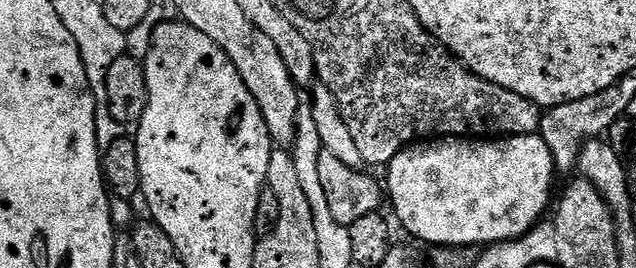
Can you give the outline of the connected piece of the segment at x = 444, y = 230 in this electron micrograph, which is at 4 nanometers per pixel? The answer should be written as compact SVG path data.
M531 133L530 135L522 135L521 137L501 137L499 139L476 139L472 140L467 137L450 137L447 139L428 139L425 140L423 143L413 143L408 146L408 148L404 149L398 155L394 155L394 159L387 165L386 173L388 173L388 185L386 181L386 193L392 196L392 209L396 212L396 217L400 220L400 225L402 228L405 229L406 232L409 233L412 237L417 237L420 241L425 241L428 244L428 247L487 247L492 245L498 245L500 242L503 241L516 241L520 237L527 235L531 229L539 224L542 221L542 218L545 216L543 215L544 212L549 209L550 206L553 204L554 201L554 193L552 197L552 180L558 177L556 171L556 164L554 163L554 159L550 155L550 147L546 147L546 143L539 137L536 133Z

